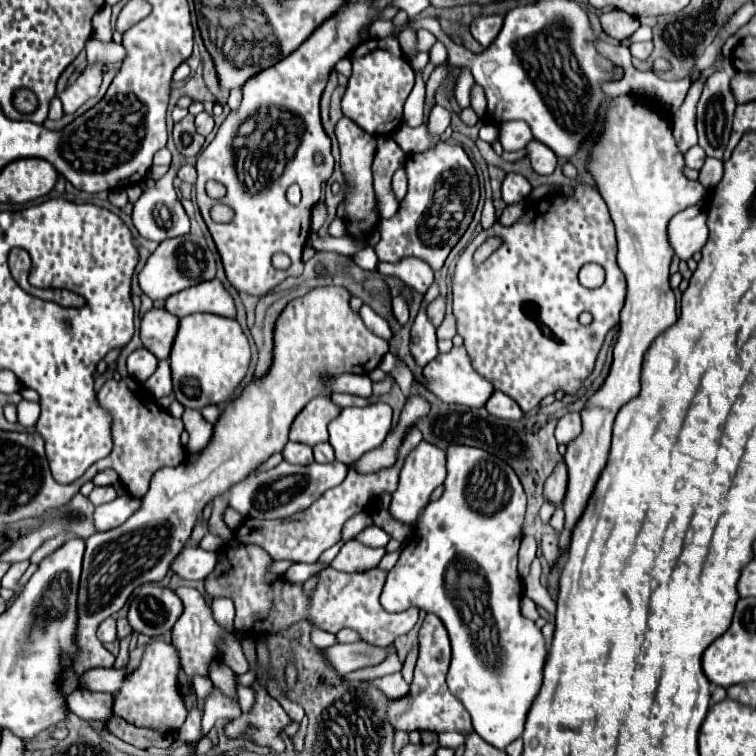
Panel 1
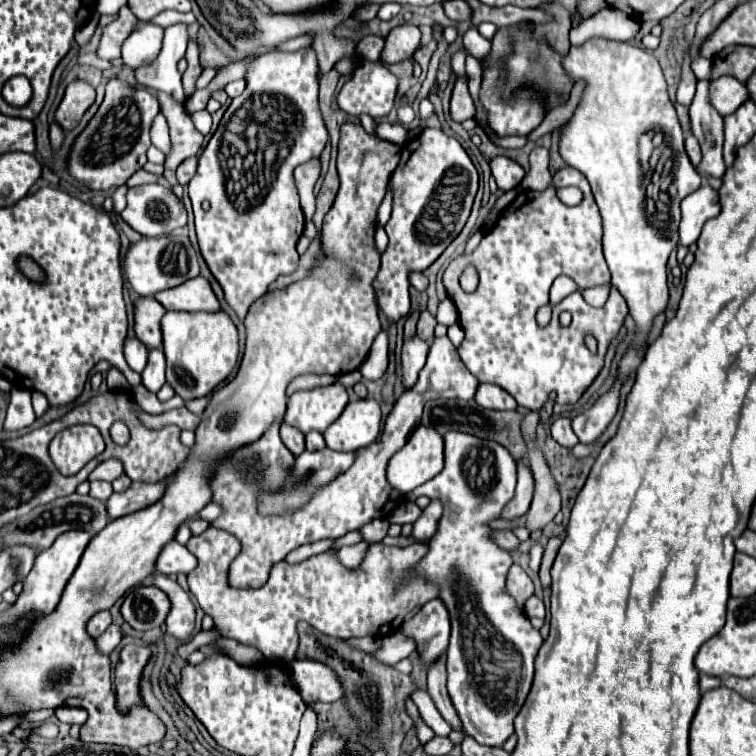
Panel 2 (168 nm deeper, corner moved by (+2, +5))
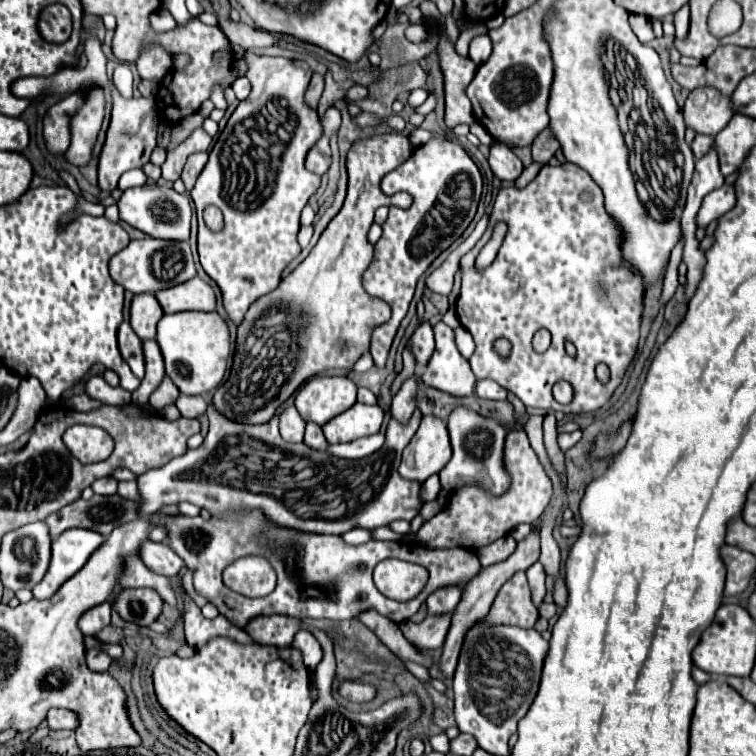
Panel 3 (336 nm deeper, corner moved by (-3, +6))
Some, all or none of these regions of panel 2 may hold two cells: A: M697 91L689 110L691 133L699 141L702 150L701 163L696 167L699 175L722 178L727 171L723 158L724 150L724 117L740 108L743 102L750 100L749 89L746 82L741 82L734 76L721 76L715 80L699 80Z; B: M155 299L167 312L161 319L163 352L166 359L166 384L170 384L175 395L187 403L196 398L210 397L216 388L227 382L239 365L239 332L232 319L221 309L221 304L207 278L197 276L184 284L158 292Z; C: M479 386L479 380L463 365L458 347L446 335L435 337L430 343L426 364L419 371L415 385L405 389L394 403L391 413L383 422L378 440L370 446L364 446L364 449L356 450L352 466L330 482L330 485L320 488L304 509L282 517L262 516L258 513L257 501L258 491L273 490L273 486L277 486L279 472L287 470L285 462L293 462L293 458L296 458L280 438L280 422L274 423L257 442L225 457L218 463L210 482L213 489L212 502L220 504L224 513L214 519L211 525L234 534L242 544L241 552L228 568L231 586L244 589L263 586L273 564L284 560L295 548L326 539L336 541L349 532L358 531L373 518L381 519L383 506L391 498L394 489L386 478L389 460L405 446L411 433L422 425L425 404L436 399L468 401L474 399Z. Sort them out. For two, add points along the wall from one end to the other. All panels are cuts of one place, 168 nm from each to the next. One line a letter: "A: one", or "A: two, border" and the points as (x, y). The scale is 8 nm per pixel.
A: two, border (711, 80), (709, 96), (712, 105), (723, 117)
B: two, border (221, 310), (194, 311), (167, 311)
C: one

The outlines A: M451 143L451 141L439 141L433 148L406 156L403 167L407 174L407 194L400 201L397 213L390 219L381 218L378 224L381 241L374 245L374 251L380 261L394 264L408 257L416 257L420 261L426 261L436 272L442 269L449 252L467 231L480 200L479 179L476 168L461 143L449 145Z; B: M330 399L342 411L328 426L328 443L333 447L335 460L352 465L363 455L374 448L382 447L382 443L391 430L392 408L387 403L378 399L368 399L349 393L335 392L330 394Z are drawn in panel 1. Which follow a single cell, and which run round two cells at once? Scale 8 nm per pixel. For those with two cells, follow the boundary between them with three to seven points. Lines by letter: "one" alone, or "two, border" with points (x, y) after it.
A: one
B: two, border (371, 399), (362, 406), (351, 405), (342, 408)

